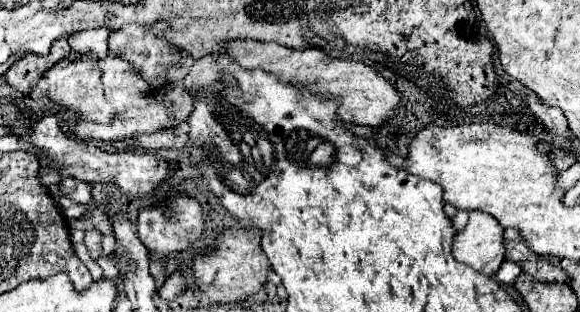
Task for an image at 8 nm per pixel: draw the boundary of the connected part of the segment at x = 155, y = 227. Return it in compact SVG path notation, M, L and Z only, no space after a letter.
M182 193L174 195L172 199L168 199L164 205L160 207L152 207L152 209L142 209L138 215L138 237L140 241L156 251L160 257L168 257L172 253L184 251L186 247L190 247L196 239L200 239L202 231L204 231L204 219L202 219L202 207L196 199L190 199Z

